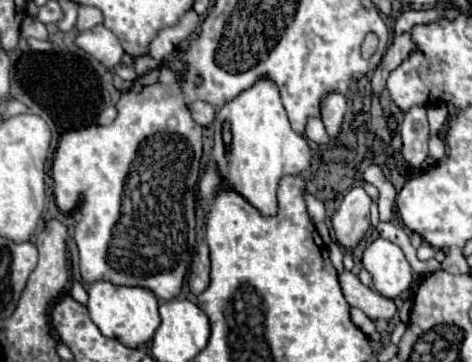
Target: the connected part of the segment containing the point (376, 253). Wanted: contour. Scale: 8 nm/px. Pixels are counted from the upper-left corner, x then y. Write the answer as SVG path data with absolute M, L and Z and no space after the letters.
M376 237L364 249L362 265L372 275L374 289L390 299L404 293L414 281L410 263L406 261L402 249L382 237Z

